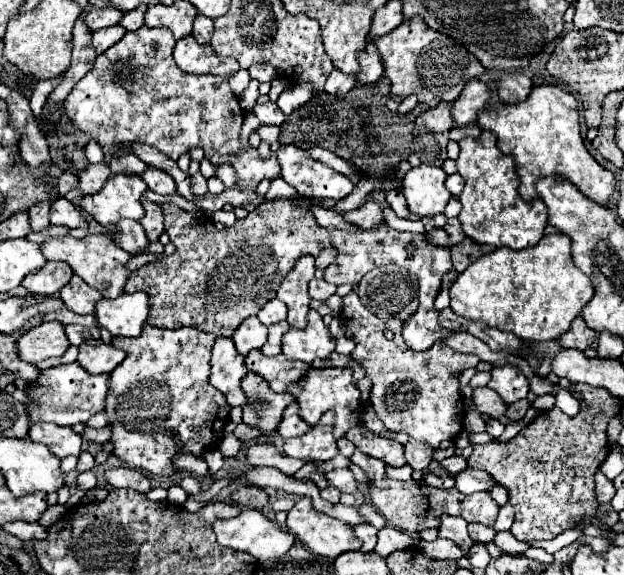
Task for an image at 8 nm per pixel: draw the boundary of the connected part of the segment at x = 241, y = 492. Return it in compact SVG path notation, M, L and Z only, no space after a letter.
M240 486L236 492L232 492L232 500L238 506L262 510L268 504L268 494L256 486Z

